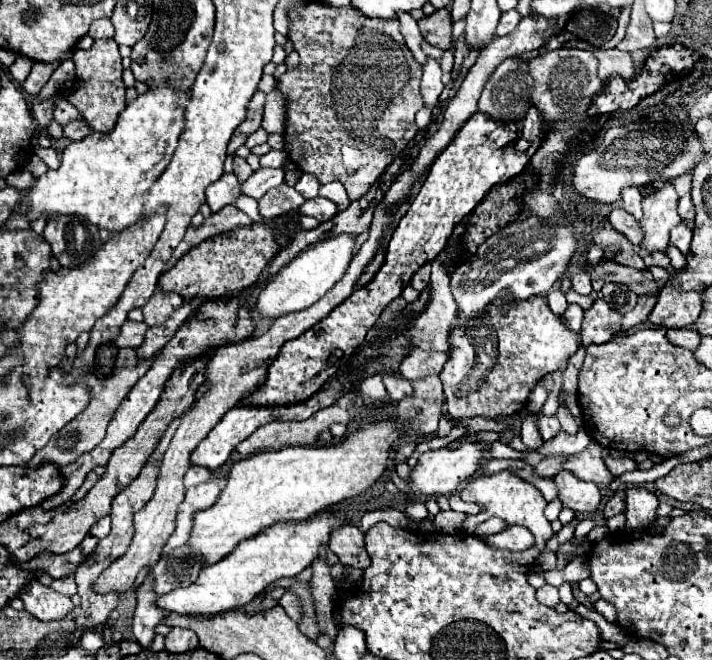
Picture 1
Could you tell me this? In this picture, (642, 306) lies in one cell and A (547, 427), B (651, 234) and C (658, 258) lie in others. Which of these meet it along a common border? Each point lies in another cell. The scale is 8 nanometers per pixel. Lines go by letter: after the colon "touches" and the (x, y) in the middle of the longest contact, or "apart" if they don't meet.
A: apart
B: apart
C: apart

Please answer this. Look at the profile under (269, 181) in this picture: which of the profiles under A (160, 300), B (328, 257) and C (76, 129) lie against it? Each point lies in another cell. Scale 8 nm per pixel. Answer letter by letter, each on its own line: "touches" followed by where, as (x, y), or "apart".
A: apart
B: apart
C: apart

